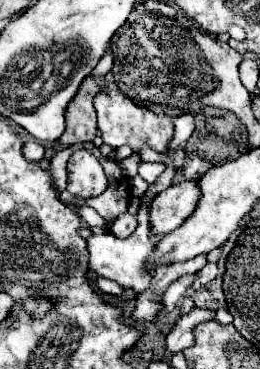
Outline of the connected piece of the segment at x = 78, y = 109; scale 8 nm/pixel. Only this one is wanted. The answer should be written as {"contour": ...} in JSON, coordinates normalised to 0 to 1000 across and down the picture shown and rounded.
{"contour":[[[427,201],[381,206],[381,211],[327,211],[296,260],[258,282],[250,309],[250,358],[227,374],[235,396],[273,396],[296,385],[350,385],[373,363],[373,309],[358,293],[358,260],[427,222]]]}

